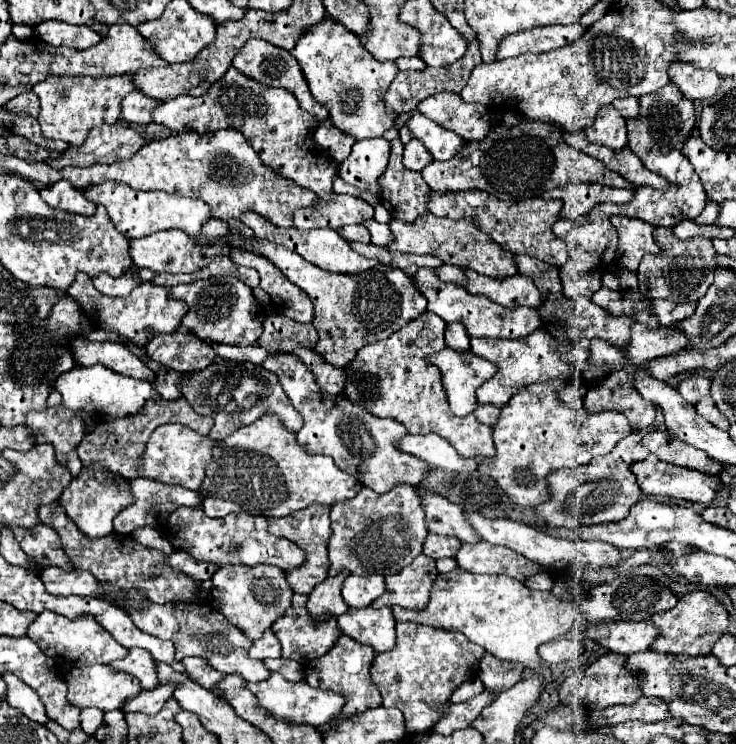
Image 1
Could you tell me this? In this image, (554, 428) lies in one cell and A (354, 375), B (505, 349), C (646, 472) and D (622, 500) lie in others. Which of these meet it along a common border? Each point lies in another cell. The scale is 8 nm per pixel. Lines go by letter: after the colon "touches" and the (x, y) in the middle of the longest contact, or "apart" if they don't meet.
A: touches (493, 443)
B: touches (533, 384)
C: apart
D: touches (576, 467)

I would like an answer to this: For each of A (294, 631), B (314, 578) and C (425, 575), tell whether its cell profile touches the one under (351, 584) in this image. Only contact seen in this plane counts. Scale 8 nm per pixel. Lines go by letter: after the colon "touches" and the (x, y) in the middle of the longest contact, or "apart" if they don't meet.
A: apart
B: apart
C: touches (382, 593)

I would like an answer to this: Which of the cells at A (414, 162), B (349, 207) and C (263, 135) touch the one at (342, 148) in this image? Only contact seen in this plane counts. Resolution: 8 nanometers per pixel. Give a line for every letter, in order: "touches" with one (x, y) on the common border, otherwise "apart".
A: apart
B: apart
C: touches (329, 154)

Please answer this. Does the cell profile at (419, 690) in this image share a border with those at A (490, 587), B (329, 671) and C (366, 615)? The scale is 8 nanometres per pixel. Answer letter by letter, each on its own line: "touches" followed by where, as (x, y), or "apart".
A: touches (446, 629)
B: touches (373, 682)
C: touches (394, 643)

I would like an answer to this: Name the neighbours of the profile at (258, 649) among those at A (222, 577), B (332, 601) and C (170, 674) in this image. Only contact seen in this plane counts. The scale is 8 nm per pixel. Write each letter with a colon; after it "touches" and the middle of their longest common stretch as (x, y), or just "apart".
A: touches (263, 634)
B: apart
C: apart

